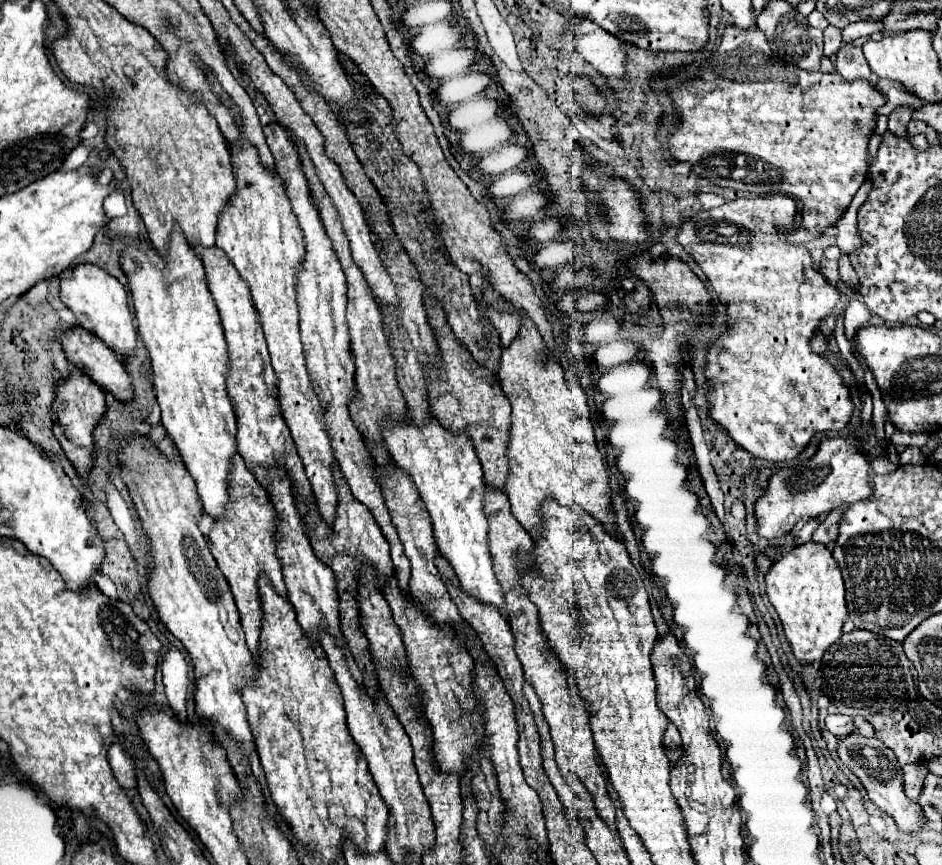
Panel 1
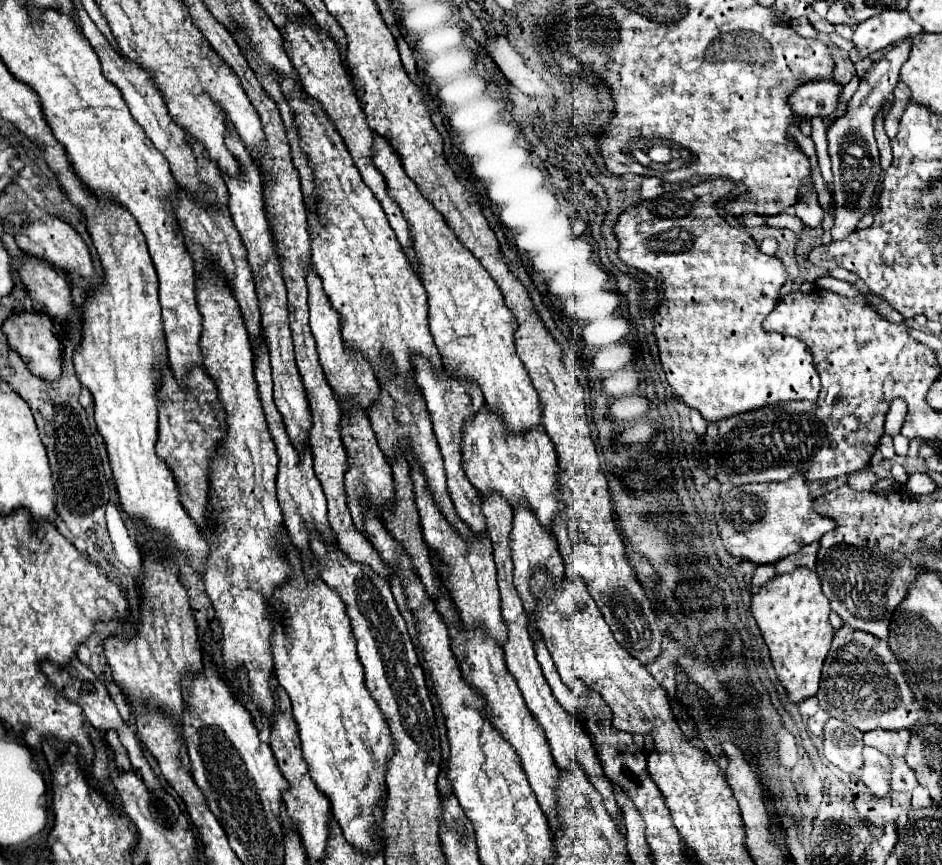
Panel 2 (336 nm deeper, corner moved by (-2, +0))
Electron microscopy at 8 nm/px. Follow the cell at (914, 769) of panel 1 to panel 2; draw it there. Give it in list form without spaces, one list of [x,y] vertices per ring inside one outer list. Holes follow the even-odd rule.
[[[863,748],[865,768],[861,780],[875,796],[887,796],[891,790],[891,760],[875,748]]]

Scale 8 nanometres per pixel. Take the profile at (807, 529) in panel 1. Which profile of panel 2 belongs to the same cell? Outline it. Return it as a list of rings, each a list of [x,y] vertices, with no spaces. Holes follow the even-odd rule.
[[[759,564],[753,572],[751,584],[753,586],[763,586],[767,580],[771,580],[775,576],[775,564]]]

